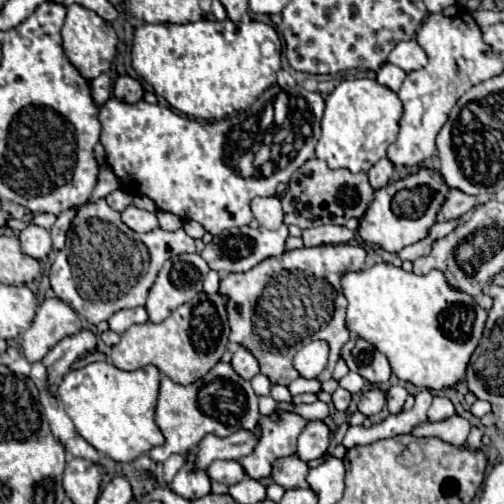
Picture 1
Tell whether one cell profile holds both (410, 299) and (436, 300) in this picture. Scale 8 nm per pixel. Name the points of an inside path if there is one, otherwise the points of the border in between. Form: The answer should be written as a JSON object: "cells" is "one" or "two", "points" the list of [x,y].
{"cells":"one","points":[[423,302]]}

